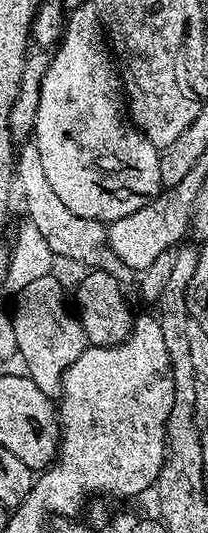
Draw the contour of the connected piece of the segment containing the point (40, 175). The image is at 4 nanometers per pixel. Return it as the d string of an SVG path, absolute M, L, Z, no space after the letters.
M27 143L17 153L17 185L27 196L26 220L33 223L41 231L45 243L54 251L56 258L68 257L71 261L80 261L91 269L104 269L113 279L117 279L120 285L127 287L133 281L133 270L125 267L117 255L107 248L107 225L102 221L85 219L81 215L73 215L57 195L53 195L53 187L49 187L49 179L45 179L45 171L39 166L39 152L33 143Z

